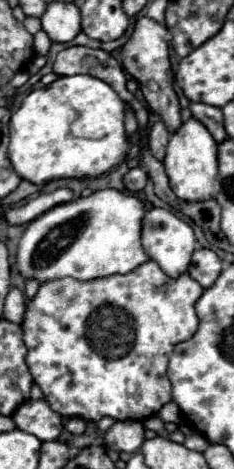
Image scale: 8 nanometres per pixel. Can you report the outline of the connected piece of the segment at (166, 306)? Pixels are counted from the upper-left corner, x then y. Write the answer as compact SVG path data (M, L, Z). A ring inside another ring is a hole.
M146 261L126 275L92 281L64 277L40 285L36 297L28 301L22 321L24 343L28 347L26 363L34 383L44 391L48 405L62 417L82 417L86 421L100 421L102 417L146 421L172 399L172 385L166 377L168 359L174 345L188 341L196 333L198 315L194 305L202 293L202 285L188 273L170 279L154 261Z

